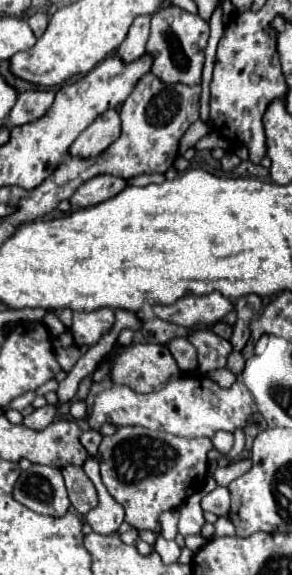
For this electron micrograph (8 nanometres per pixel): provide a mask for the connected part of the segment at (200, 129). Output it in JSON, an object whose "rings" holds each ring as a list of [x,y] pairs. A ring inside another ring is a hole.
{"rings":[[[198,119],[196,123],[192,123],[190,125],[190,129],[186,131],[186,135],[182,137],[182,141],[180,141],[180,155],[188,149],[188,147],[194,147],[204,135],[208,135],[212,129],[210,129],[210,125],[206,123],[206,121],[202,121],[202,119]]]}

